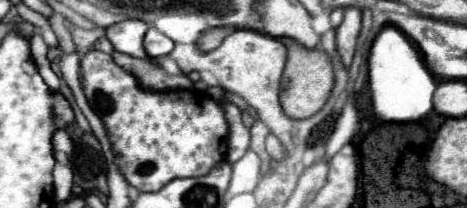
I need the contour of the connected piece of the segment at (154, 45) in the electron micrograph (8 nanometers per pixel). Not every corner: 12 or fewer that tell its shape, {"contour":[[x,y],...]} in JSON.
{"contour":[[157,27],[145,35],[149,57],[163,57],[173,51],[175,43]]}

